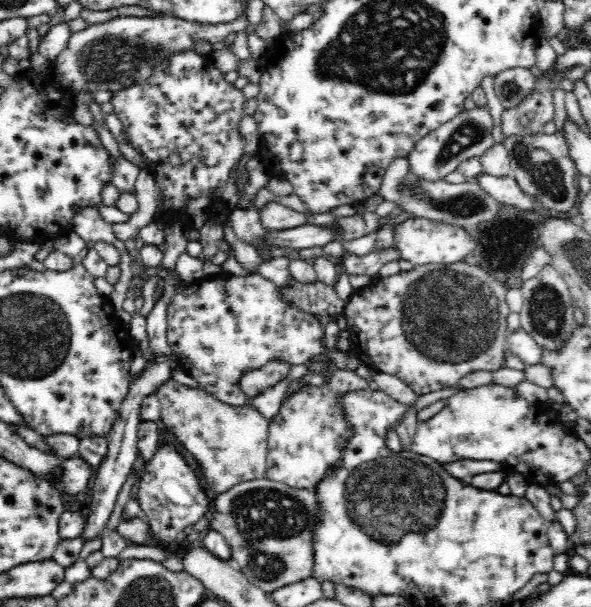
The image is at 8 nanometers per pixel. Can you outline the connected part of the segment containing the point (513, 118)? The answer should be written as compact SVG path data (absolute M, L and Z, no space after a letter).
M537 78L536 82L536 90L524 99L521 107L504 110L501 127L506 137L542 133L545 123L553 120L551 89L555 85L547 78Z

